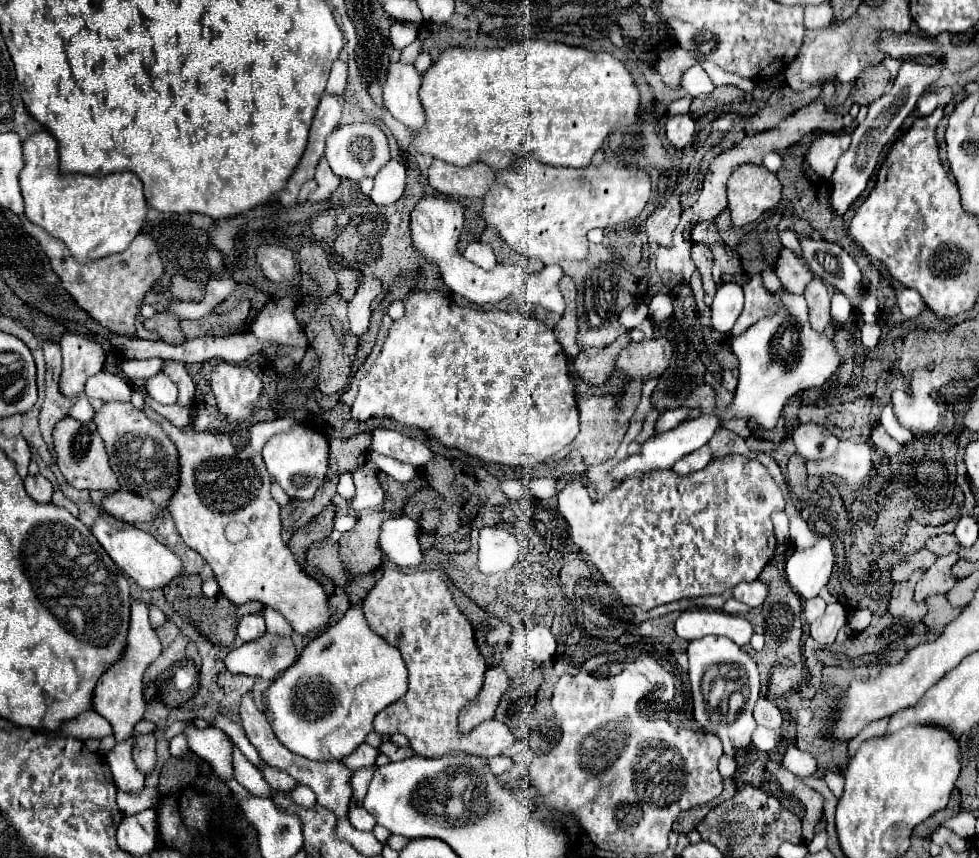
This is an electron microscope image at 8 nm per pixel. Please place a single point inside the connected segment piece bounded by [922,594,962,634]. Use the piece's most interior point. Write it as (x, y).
(940, 611)

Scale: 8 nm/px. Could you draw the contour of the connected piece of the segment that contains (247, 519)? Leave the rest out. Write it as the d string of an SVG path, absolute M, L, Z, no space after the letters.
M144 404L144 412L148 418L156 420L164 432L170 436L170 440L176 444L180 452L180 482L178 490L174 492L174 498L170 500L168 512L176 524L178 534L190 546L196 550L214 570L214 576L220 584L222 594L234 602L236 606L248 602L248 600L260 600L264 606L272 606L284 614L284 618L290 622L294 632L298 634L310 634L312 630L326 626L332 618L334 610L328 606L330 596L326 594L324 586L310 578L300 564L296 562L294 554L288 550L288 546L282 542L282 522L280 522L280 506L270 494L272 478L264 466L262 460L262 448L268 438L280 432L288 432L290 426L296 422L292 418L278 418L272 422L258 422L252 424L246 432L246 444L234 446L232 434L212 434L212 432L196 432L196 430L180 430L172 426L164 416L156 414L150 406Z

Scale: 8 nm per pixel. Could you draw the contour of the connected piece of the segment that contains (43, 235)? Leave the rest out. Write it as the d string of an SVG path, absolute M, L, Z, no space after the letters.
M22 218L22 226L28 230L28 234L32 234L40 242L42 250L50 258L54 272L60 276L64 290L76 300L76 304L82 310L86 310L106 330L128 336L128 338L136 338L134 322L136 322L136 316L140 314L142 298L164 272L164 264L152 236L138 234L124 252L106 256L90 264L78 264L68 252L68 248L56 238L52 238L46 230L30 224L26 218Z

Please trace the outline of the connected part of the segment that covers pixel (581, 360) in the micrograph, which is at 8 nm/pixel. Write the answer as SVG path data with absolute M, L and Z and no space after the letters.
M622 334L606 348L586 348L578 354L574 360L576 374L588 384L588 386L600 386L608 380L608 376L614 370L614 362L618 358L618 352L630 344L630 336Z

